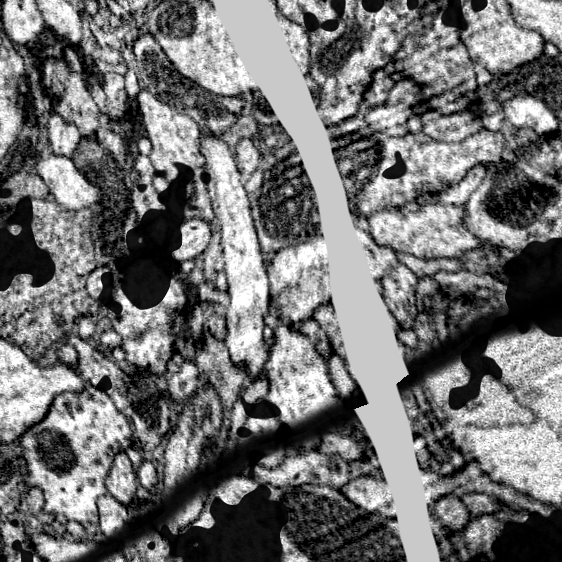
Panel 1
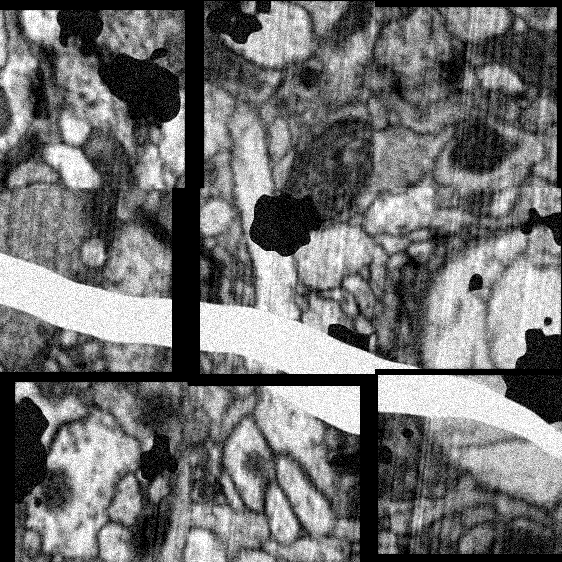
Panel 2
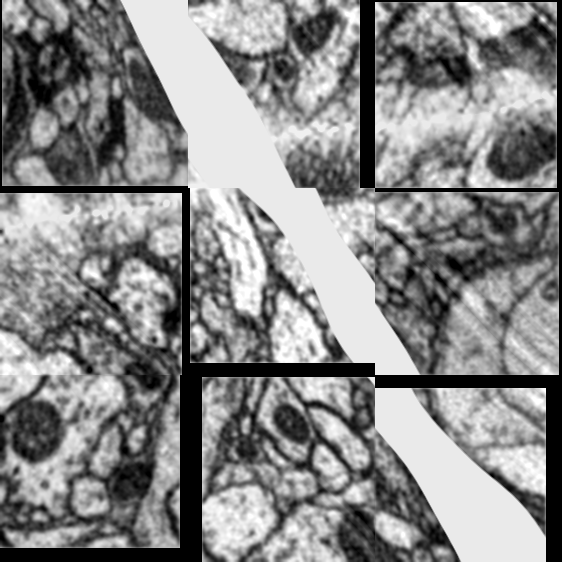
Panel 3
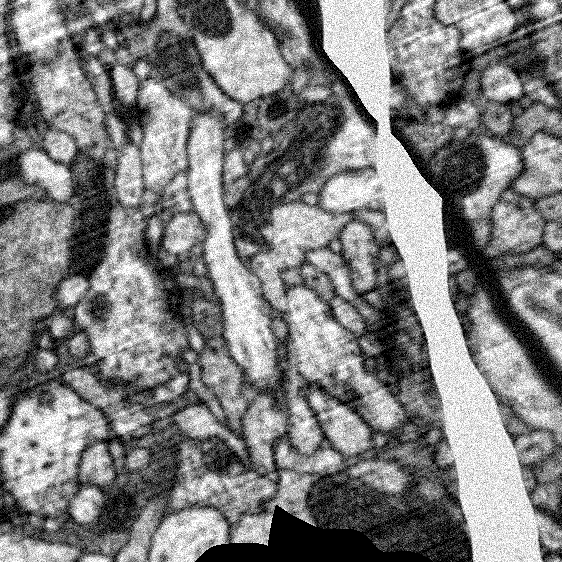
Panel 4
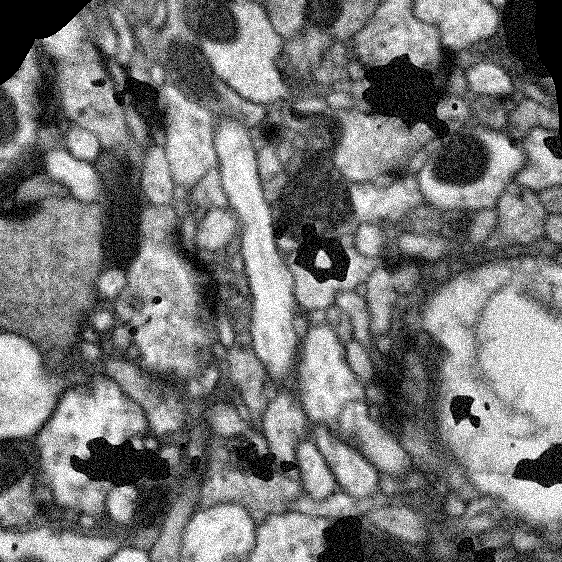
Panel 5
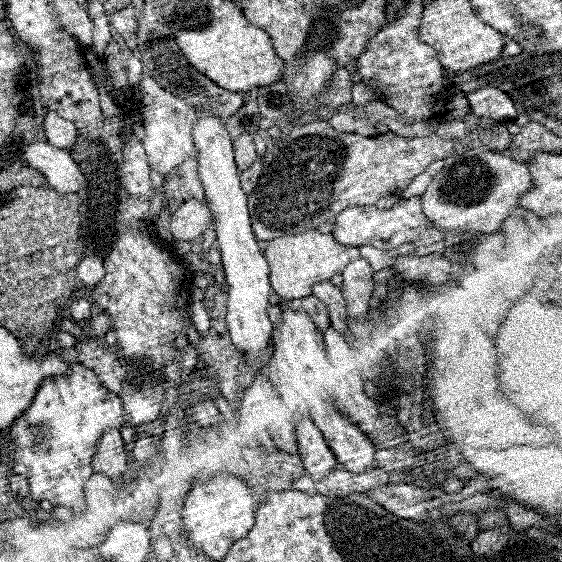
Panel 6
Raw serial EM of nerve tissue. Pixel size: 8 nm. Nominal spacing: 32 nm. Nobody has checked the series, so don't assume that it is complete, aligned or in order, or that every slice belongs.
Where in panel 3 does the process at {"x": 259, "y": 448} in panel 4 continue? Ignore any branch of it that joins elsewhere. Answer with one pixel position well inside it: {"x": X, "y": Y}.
{"x": 282, "y": 417}

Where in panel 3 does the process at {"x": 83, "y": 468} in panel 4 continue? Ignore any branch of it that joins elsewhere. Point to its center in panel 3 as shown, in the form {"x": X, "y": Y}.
{"x": 105, "y": 457}

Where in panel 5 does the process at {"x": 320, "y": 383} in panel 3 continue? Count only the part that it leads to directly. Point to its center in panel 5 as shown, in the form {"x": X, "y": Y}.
{"x": 331, "y": 395}

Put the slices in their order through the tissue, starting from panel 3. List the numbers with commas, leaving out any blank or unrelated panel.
3, 1, 2, 6, 5, 4

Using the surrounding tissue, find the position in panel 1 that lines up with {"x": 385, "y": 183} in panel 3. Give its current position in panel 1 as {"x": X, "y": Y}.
{"x": 383, "y": 201}

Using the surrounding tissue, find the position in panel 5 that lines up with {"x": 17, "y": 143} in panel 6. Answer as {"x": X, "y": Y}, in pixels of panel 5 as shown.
{"x": 41, "y": 154}

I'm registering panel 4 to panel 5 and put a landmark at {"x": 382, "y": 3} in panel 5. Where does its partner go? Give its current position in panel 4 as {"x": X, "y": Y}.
{"x": 408, "y": 4}

